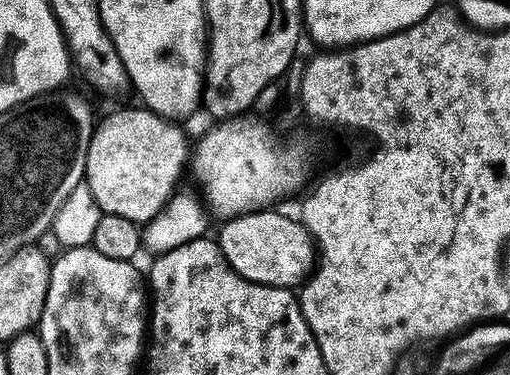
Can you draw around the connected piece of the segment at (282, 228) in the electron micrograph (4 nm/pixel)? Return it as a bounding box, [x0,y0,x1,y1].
[217,211,317,287]

